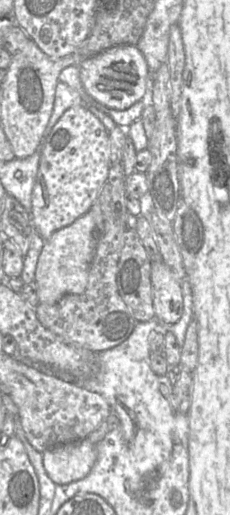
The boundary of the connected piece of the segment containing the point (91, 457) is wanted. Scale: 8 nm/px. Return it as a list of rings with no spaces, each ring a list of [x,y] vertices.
[[[87,438],[58,445],[42,453],[44,468],[56,485],[86,477],[97,460],[96,445]]]

